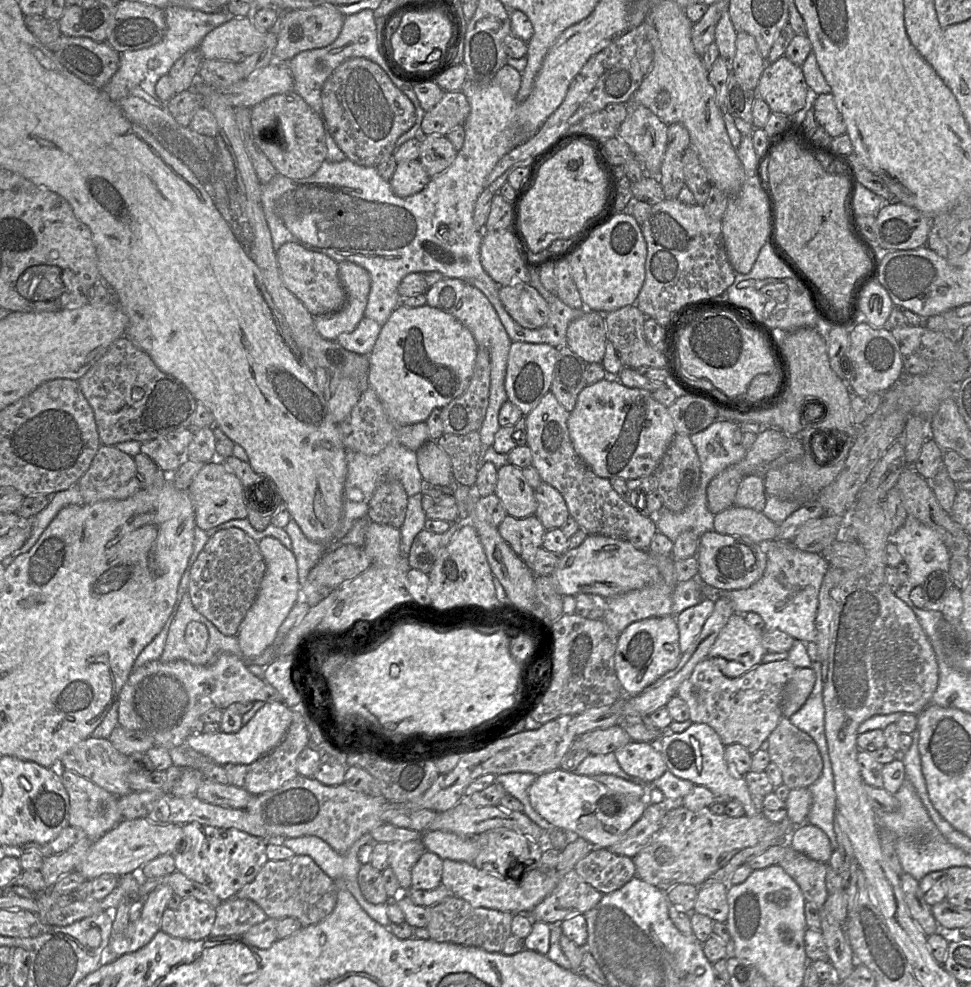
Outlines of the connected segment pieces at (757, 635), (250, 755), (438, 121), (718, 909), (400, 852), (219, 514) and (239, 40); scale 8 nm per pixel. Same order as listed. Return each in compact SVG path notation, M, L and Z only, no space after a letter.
M734 613L720 631L707 658L717 665L725 676L736 678L759 665L766 653L762 644L762 631L749 625L745 621L744 614Z
M269 702L243 725L236 733L200 733L191 734L186 739L186 744L208 757L211 761L219 765L250 764L273 750L285 737L292 722L292 709L283 702Z
M446 91L442 99L426 111L422 123L422 135L447 135L454 127L464 125L470 113L470 104L459 91Z
M704 882L698 887L693 912L706 915L715 922L726 922L728 918L727 889L729 884Z
M421 839L388 844L388 863L401 887L401 893L411 888L411 870L427 850Z
M217 459L206 463L187 491L194 505L196 525L203 531L233 519L245 519L248 516L245 488L223 461Z
M250 16L232 17L210 31L197 47L203 59L238 63L257 52L266 32L258 30Z

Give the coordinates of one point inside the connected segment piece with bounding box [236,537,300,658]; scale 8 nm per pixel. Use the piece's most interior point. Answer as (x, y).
(279, 590)

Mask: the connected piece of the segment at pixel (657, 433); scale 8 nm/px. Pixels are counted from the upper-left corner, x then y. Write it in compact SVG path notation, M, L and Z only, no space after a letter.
M605 379L587 385L579 393L567 421L569 435L576 453L599 477L631 480L654 474L676 430L668 408L656 401L651 393L644 389L628 388L618 380Z

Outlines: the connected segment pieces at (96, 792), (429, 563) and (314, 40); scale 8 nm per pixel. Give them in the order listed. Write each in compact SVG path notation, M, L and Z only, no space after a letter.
M61 768L60 776L69 795L69 826L79 827L86 833L87 837L97 840L122 820L116 795L73 771Z
M457 521L449 523L451 523L450 528L444 533L423 529L416 535L408 556L410 568L429 574L440 551L449 544L461 528L461 523Z
M315 6L308 9L280 11L278 38L274 49L274 61L288 63L305 50L323 48L333 43L343 27L345 16L333 7Z

